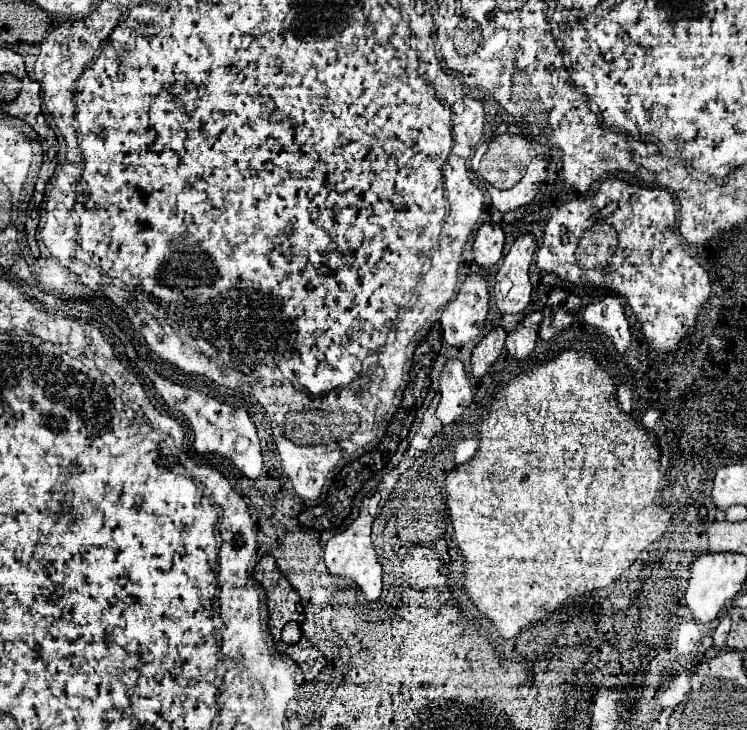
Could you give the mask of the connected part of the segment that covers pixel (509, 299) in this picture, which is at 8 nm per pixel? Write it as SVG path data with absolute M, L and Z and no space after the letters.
M524 234L516 238L510 252L504 256L494 286L494 300L502 314L518 314L528 306L532 294L530 262L534 250L536 250L534 236Z

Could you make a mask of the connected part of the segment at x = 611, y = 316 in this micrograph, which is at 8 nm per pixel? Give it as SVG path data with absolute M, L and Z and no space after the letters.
M612 292L594 298L584 310L584 320L610 336L618 352L624 352L630 346L630 324L622 300Z

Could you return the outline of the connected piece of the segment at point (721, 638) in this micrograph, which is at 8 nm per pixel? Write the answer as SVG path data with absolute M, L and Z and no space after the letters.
M730 615L720 618L720 623L713 633L713 646L719 651L725 645L727 634L731 627Z

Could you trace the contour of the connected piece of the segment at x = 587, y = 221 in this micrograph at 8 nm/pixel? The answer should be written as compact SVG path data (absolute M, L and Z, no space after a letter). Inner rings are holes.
M620 178L604 180L594 196L568 200L552 214L536 254L540 272L552 272L575 284L583 281L598 284L626 298L628 306L642 322L644 336L650 344L664 344L658 348L662 352L674 350L674 346L680 344L710 294L708 274L698 262L692 262L692 256L678 240L674 200L664 188L642 188ZM600 222L616 230L620 248L614 252L612 266L600 270L581 269L576 266L578 242L590 226L598 226ZM568 272L576 275L568 276Z

